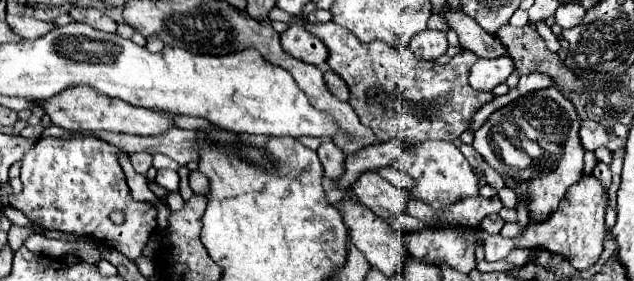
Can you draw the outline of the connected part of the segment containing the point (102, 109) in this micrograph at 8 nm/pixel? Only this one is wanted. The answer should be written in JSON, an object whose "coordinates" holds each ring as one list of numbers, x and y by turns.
{"coordinates":[[83,84,77,88,67,88,65,92,59,92,57,96,49,100,37,102,45,110,45,114,51,118,51,122,65,130,89,130,97,132,101,126,111,126,107,132,123,132,123,134,141,134,141,136,155,136,163,134,165,130,173,128,173,116,167,112,153,112,147,108,137,108,131,104,125,104,123,100,109,100,109,96,101,96,99,92,93,92,93,88,85,88]]}

